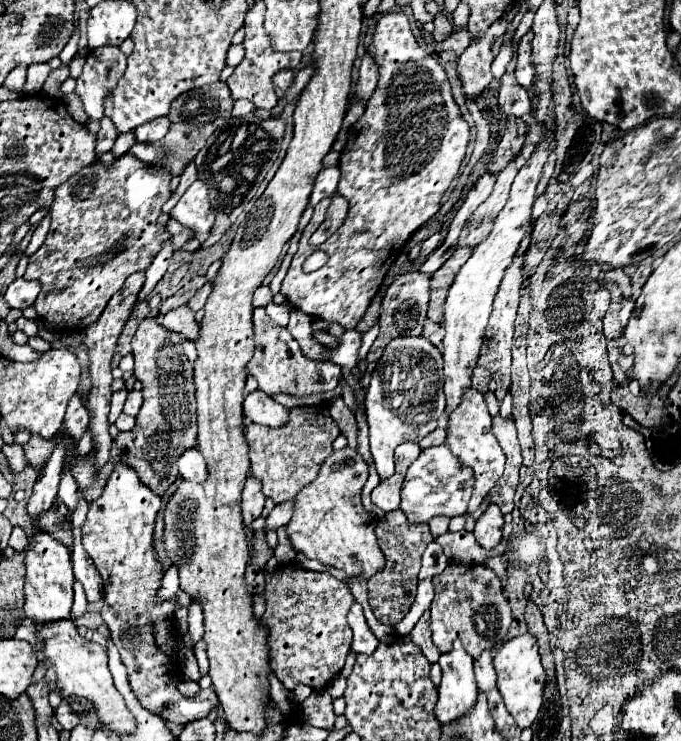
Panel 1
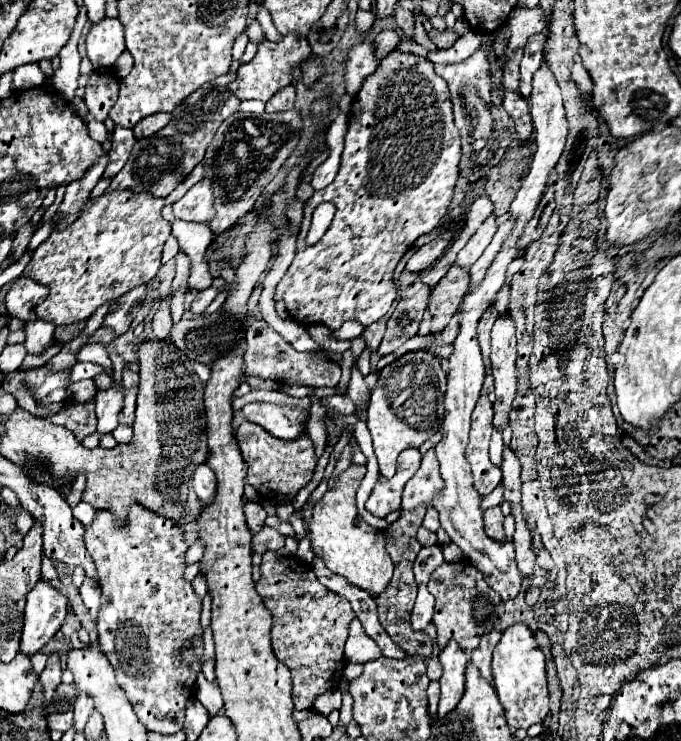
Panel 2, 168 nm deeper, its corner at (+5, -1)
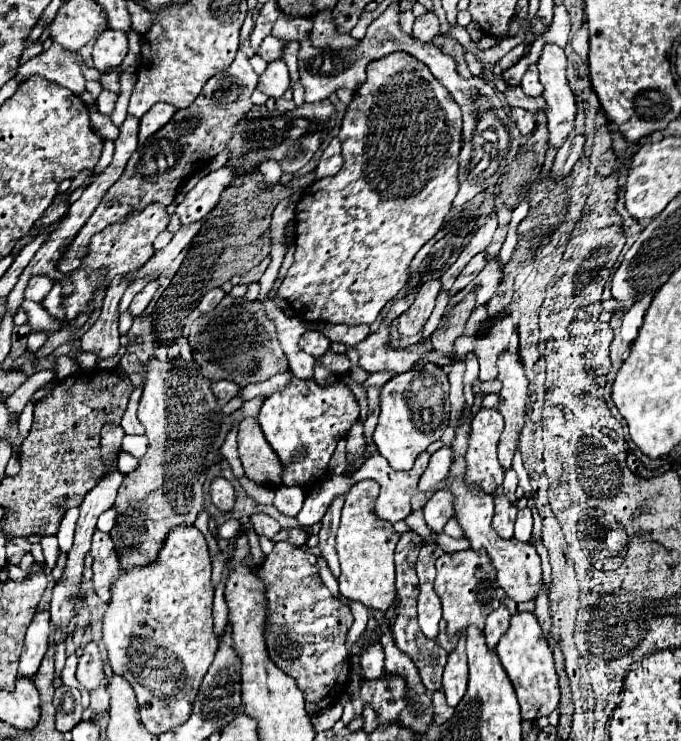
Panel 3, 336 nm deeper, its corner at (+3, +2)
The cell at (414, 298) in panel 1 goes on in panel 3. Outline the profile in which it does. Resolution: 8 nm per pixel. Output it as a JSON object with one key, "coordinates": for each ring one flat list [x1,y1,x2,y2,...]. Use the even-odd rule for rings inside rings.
{"coordinates":[[426,281,420,285,418,297,412,303,412,307,398,317,398,333,402,337,410,337,410,335,416,335,418,331,422,331,424,323,428,321,428,317,434,309,440,289,442,289,440,281]]}

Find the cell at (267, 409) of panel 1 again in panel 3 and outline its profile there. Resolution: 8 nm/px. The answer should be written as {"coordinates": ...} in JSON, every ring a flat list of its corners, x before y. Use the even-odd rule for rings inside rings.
{"coordinates":[[292,375,282,391,270,395,260,409,258,423,284,467,282,483,306,489,322,483,328,475,328,463,336,443,346,437,350,427,358,421,358,413,360,407,356,397,340,381,334,385,318,385,314,377,298,379]]}

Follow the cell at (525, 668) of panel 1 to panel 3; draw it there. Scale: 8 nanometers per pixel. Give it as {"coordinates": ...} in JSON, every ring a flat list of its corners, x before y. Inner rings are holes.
{"coordinates":[[534,613,512,615,508,631,496,645,496,653,516,689,518,703,522,709,522,719,534,721,538,717,550,715,560,701,560,689,558,689,558,675,556,675,556,667,554,667,552,651,542,635,536,615]]}

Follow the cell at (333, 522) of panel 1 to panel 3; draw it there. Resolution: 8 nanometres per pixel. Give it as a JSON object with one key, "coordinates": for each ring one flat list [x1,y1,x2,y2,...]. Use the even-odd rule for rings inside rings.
{"coordinates":[[360,481,346,493,346,503,342,509,342,521,336,535,336,551,340,557,342,573,338,577,340,593,350,601,360,601,368,609,386,613,396,601,396,579,394,579,394,547,400,535,394,531,392,523,380,521,374,513,374,503,380,493,376,481]]}

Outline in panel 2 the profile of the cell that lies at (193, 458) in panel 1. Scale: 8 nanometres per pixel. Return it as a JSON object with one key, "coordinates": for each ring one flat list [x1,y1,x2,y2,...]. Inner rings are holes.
{"coordinates":[[198,464,192,472,192,488,202,502,212,502,216,494,216,476,208,464]]}

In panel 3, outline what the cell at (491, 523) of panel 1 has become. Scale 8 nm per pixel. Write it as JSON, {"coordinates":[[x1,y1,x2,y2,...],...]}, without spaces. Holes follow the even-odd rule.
{"coordinates":[[494,495,494,503,496,503,496,513,494,513,494,519,492,519,492,529,502,539,512,539,518,509,510,503,510,499,506,495]]}

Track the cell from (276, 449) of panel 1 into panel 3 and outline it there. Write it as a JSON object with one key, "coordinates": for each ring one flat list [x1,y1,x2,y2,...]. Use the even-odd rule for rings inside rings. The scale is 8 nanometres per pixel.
{"coordinates":[[248,417,240,423,238,453,244,465,244,473,252,481,268,485,272,489,278,489,282,485,282,463,278,463,278,455,270,451,270,445,266,443,264,433,254,417]]}

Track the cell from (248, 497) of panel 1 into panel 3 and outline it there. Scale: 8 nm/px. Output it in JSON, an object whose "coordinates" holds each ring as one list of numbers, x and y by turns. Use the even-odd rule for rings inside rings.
{"coordinates":[[254,513,250,517,250,523,256,531,256,535,266,535,268,539,272,539,278,531,280,531,280,525,276,519,272,519,270,515,264,515,264,513]]}

